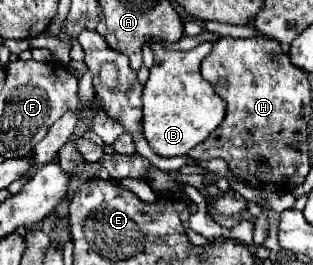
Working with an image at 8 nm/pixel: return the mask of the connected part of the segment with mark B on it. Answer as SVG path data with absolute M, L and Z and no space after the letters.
M153 42L155 56L149 80L143 88L143 136L155 154L163 158L185 156L193 146L203 142L225 118L225 100L219 98L213 86L201 76L201 60L209 54L211 44L203 42L189 52L167 50L163 44Z

